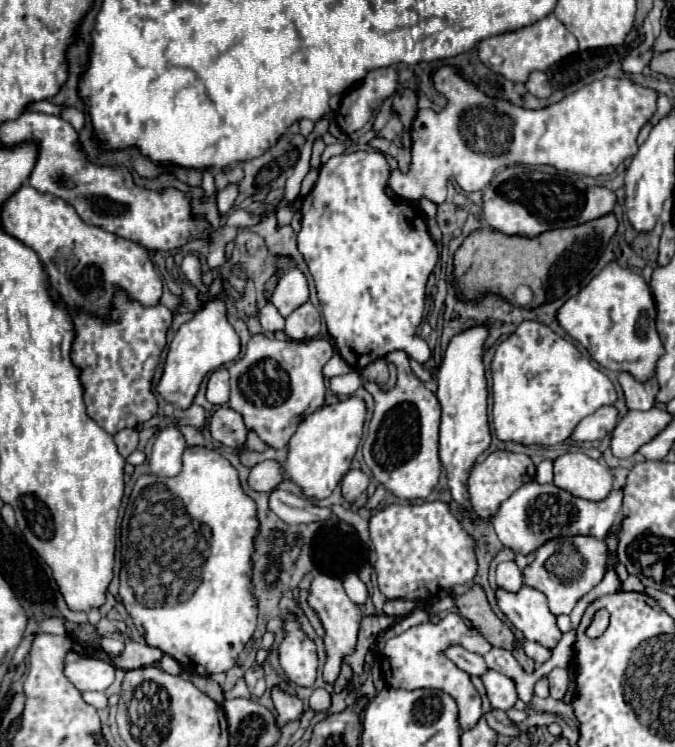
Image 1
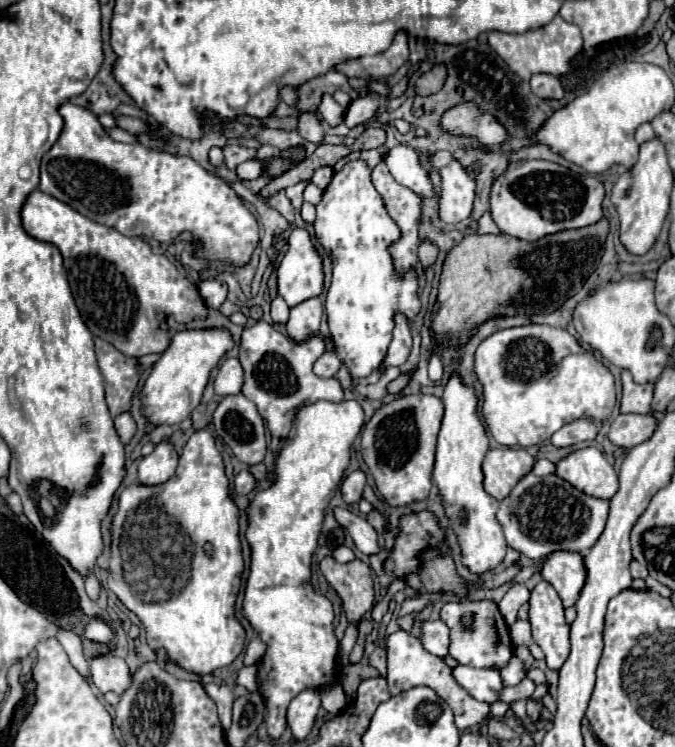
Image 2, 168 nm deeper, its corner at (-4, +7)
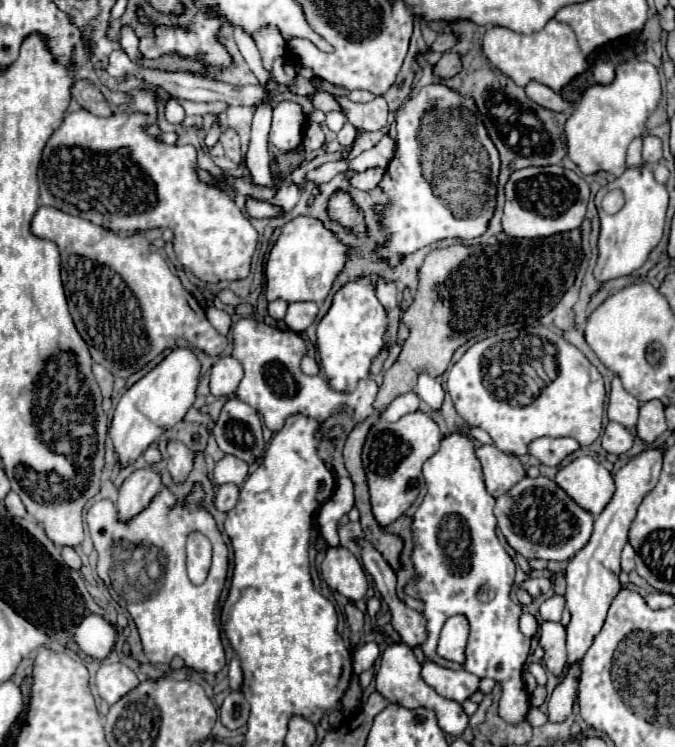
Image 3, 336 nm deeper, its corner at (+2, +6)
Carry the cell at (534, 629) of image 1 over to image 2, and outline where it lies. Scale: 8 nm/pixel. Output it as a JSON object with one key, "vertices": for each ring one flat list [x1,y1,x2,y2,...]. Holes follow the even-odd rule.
{"vertices":[[541,580,531,592,531,598,529,598,529,622,531,622,531,628,533,628,535,642,545,652,547,668,559,670,563,666,563,662,567,660,567,656,569,656,569,624,565,622,565,616,563,616,561,598,557,596,555,588,545,580]]}

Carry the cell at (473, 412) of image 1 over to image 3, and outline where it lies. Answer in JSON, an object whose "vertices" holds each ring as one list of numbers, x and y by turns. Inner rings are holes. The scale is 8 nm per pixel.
{"vertices":[[463,433,449,435,441,441,439,451,423,465,427,495,413,515,413,569,417,579,417,593,423,601,423,617,427,627,427,639,421,645,425,657,447,669,465,669,477,677,489,677,501,685,499,717,511,725,525,721,529,711,529,691,523,681,523,669,529,657,529,639,519,631,521,607,511,601,511,587,515,583,515,561,507,555,505,547,497,537,497,521,493,515,495,499,487,493,481,473,481,463,475,457,475,447,471,439],[453,615,465,615,469,621,469,639,465,647,465,663,445,661,437,655,437,641,445,621]]}

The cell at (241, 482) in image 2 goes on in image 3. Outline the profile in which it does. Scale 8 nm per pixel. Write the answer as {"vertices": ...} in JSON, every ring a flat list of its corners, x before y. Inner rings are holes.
{"vertices":[[233,483,221,485,217,495,215,495,215,507,223,513,229,513,235,505,237,505,237,497,239,497,239,487]]}

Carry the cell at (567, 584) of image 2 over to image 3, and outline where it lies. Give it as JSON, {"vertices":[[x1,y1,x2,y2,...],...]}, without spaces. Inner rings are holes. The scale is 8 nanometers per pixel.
{"vertices":[[553,595,551,599,541,603,539,613,541,613,543,621,557,621,559,623,563,609,565,609,565,599,561,595]]}

